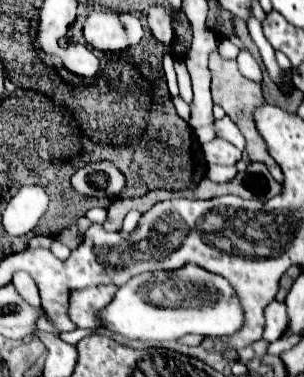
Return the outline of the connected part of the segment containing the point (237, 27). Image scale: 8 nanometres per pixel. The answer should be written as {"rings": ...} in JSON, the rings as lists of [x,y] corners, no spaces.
{"rings":[[[232,18],[232,24],[234,24],[234,34],[242,40],[242,44],[248,48],[248,52],[256,58],[256,62],[262,65],[262,58],[256,44],[254,44],[248,28],[246,28],[246,23],[243,20],[238,20],[238,18]]]}

